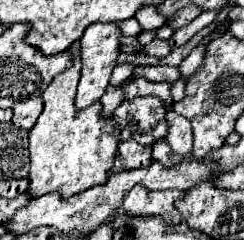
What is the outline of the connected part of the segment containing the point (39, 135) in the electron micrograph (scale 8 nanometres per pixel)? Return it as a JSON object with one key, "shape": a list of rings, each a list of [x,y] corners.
{"shape":[[[78,43],[74,49],[74,65],[60,73],[42,93],[44,111],[38,117],[36,125],[30,129],[30,175],[28,175],[28,193],[30,199],[46,193],[58,193],[62,199],[70,199],[88,187],[96,187],[108,179],[108,171],[114,165],[118,151],[116,125],[112,119],[102,119],[100,103],[94,103],[86,109],[74,107],[76,85],[80,79],[80,53]]]}

